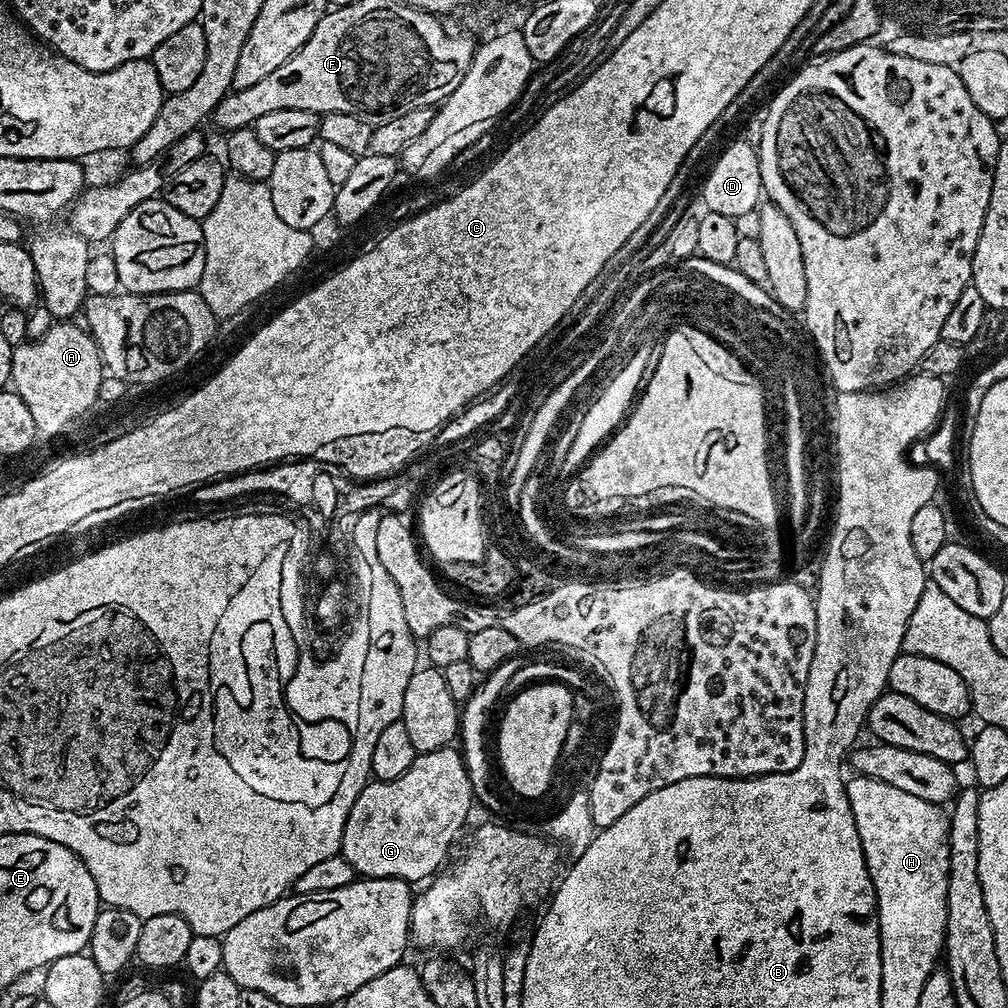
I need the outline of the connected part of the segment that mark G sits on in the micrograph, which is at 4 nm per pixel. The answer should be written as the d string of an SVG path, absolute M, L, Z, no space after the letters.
M452 746L421 752L402 778L373 779L356 796L346 818L340 852L364 878L427 881L441 871L456 835L472 812L472 804L463 755Z

